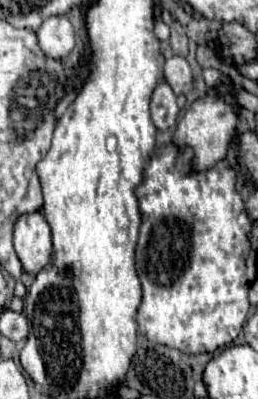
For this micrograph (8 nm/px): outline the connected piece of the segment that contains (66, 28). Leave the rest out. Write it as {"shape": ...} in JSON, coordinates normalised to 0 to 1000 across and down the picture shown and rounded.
{"shape":[[[186,43],[147,73],[147,103],[186,143],[240,148],[295,118],[295,83],[264,43]]]}

